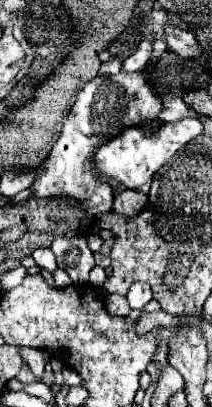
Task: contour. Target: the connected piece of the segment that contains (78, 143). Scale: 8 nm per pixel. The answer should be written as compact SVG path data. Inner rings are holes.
M141 72L95 76L77 92L77 100L65 116L63 130L45 160L45 170L35 178L29 190L35 196L73 196L81 200L87 214L93 216L109 212L113 208L113 188L97 174L91 160L93 154L109 140L109 134L121 134L123 130L145 122L157 122L157 114L161 110L163 102L151 92Z

